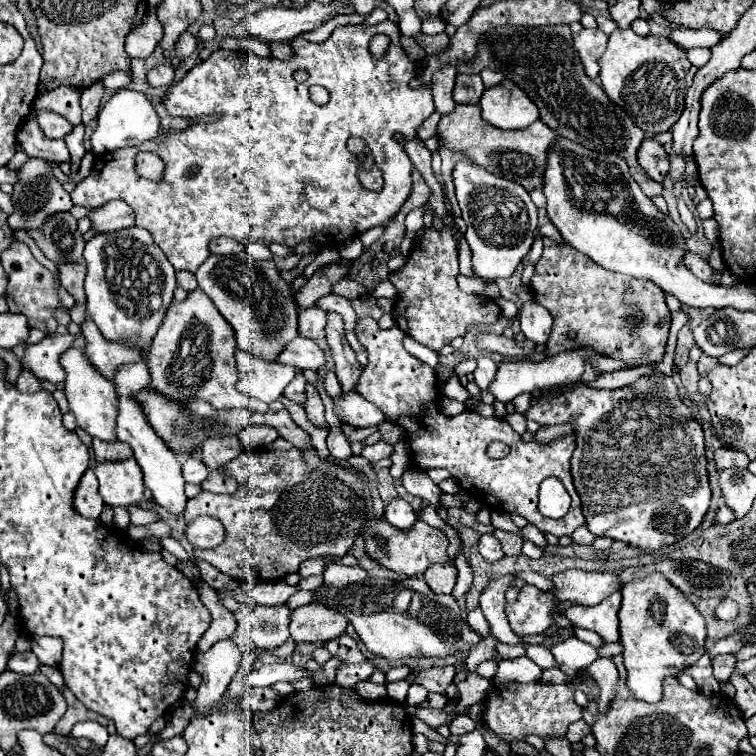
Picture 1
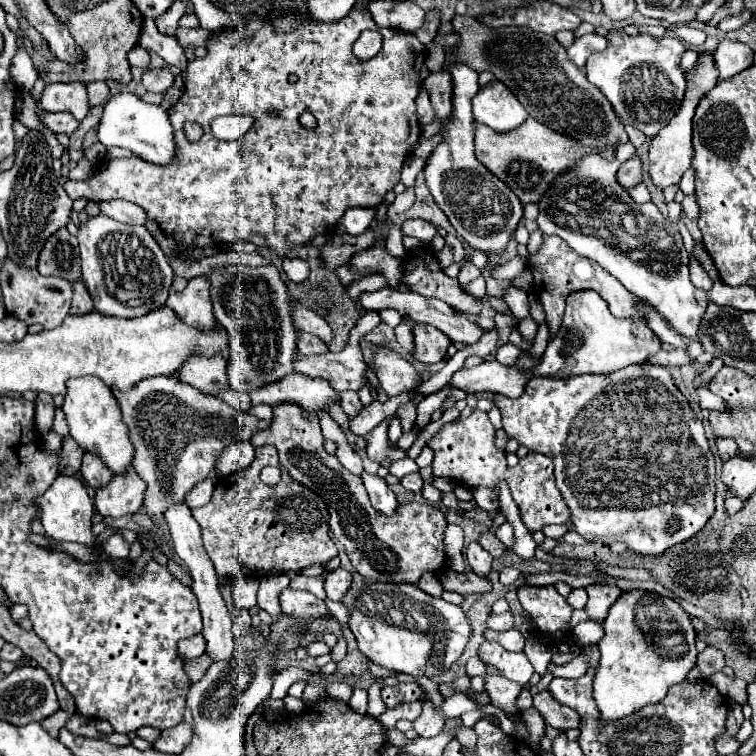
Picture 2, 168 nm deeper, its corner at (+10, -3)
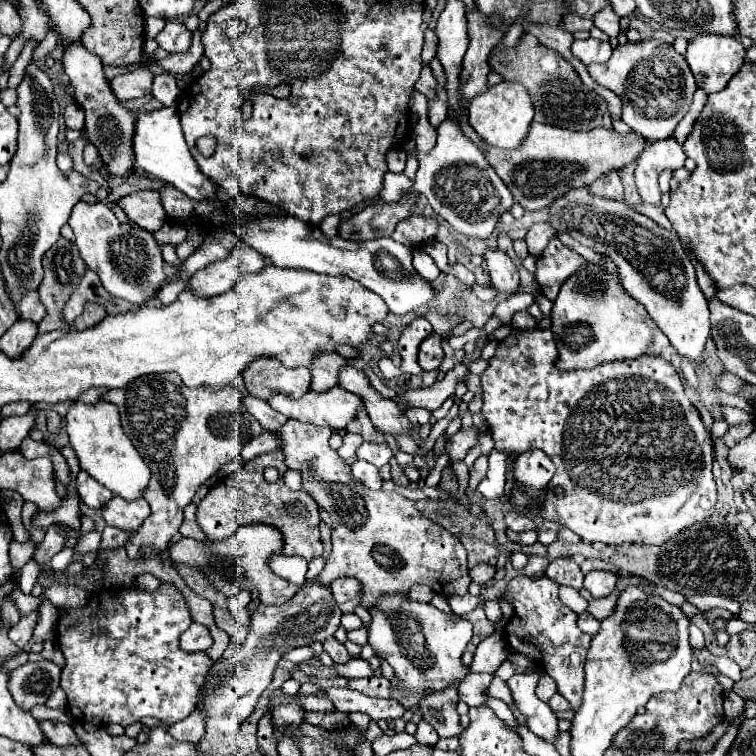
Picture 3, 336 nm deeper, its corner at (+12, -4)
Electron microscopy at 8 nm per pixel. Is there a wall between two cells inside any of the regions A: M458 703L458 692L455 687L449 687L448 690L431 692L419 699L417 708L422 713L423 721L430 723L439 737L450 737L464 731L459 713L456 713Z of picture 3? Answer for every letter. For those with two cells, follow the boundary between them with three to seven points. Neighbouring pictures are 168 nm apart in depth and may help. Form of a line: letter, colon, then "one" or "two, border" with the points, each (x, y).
A: one

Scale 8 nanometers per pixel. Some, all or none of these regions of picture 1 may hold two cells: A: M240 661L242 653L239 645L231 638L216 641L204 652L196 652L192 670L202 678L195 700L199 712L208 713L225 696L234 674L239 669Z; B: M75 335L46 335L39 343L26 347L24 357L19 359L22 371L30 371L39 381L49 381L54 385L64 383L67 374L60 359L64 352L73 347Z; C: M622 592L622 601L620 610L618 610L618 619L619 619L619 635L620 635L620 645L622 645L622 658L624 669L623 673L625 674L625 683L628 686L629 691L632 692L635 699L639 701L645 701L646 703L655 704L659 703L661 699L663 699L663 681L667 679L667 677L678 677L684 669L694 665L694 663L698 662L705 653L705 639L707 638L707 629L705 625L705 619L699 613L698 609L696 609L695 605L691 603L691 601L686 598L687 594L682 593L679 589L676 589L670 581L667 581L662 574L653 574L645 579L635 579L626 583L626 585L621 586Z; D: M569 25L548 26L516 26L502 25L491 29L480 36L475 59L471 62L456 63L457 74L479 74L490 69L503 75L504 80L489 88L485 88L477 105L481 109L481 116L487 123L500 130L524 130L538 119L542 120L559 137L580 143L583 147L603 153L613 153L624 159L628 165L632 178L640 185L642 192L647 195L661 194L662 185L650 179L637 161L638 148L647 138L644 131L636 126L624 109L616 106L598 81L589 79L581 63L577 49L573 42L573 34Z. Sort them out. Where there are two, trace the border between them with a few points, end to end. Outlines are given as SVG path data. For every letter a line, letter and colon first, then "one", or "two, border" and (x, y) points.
A: one
B: one
C: one
D: two, border (504, 78), (514, 82), (527, 95), (537, 108), (540, 118)

